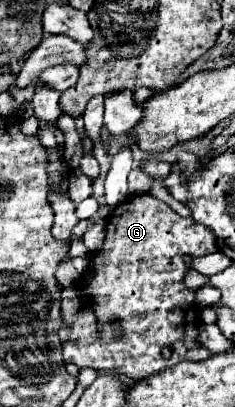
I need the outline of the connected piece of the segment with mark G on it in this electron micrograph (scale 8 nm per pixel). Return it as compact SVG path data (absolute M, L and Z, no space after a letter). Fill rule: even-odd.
M142 193L120 203L110 211L104 245L98 253L90 255L90 267L80 283L82 297L92 299L84 299L86 309L76 323L60 329L64 361L74 363L78 369L106 369L118 375L146 379L182 359L198 361L210 357L212 351L202 349L196 339L199 333L196 309L186 310L192 307L194 291L186 289L182 279L190 269L184 261L186 255L196 257L214 251L218 247L208 227L194 223L192 217L180 217L156 197ZM114 321L120 321L120 335L112 329ZM132 333L140 337L130 337ZM162 347L172 349L170 359L160 355Z

